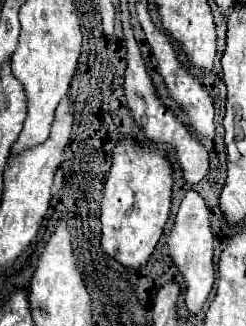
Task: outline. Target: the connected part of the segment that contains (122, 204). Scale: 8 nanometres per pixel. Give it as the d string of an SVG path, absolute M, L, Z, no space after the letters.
M122 139L112 153L112 169L104 185L102 199L102 239L104 253L128 269L146 267L170 215L172 169L160 151L138 147L132 139Z

